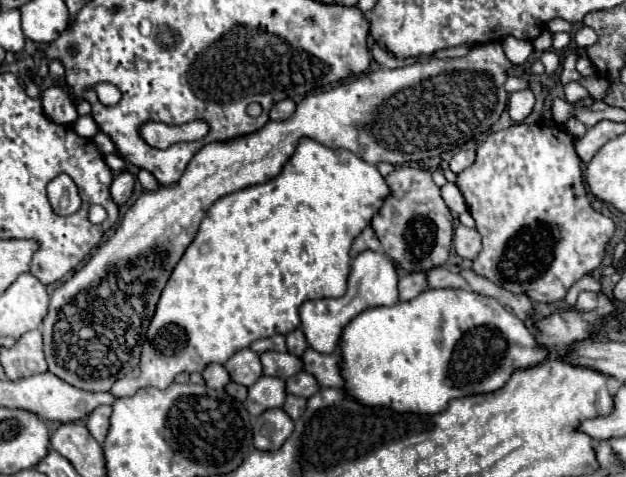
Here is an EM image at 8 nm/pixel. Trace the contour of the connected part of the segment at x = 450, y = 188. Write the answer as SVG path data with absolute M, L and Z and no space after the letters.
M447 183L441 187L441 195L443 195L443 201L445 205L453 211L453 213L465 213L467 211L467 205L465 205L465 199L461 195L461 191L457 189L457 185L453 183Z

